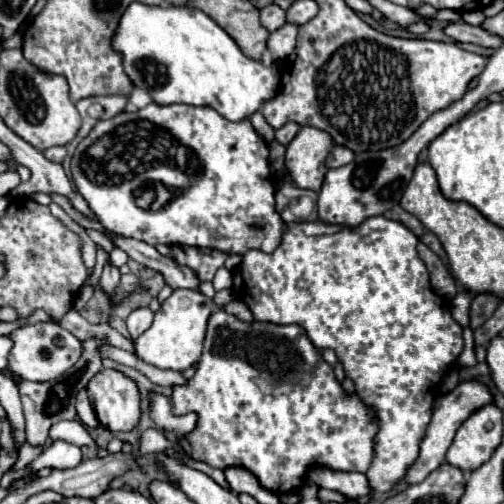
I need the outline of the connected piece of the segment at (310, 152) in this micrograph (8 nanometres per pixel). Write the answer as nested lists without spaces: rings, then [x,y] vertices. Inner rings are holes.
[[[306,128],[296,134],[296,138],[286,148],[284,164],[292,182],[298,188],[318,192],[322,186],[322,178],[326,176],[324,158],[328,156],[334,142],[330,142],[328,134],[322,130]]]

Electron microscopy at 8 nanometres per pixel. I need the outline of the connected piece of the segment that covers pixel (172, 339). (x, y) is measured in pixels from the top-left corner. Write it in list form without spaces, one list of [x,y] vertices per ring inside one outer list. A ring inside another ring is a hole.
[[[174,290],[174,294],[154,314],[154,324],[134,340],[136,354],[146,362],[162,370],[178,370],[194,366],[200,360],[202,344],[206,336],[208,316],[216,310],[214,302],[198,290]]]

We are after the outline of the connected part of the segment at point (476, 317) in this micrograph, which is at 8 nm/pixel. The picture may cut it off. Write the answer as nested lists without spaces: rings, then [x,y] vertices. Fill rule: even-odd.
[[[492,294],[474,296],[472,306],[470,306],[470,328],[472,330],[480,328],[494,314],[498,304],[500,304],[500,300],[496,296],[492,296]]]

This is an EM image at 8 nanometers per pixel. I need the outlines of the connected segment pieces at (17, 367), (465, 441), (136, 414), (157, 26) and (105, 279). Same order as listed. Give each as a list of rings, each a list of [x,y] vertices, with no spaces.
[[[54,322],[26,324],[12,330],[8,336],[14,342],[8,356],[8,368],[22,380],[30,380],[30,382],[46,382],[62,376],[78,362],[82,354],[82,342],[72,332],[64,330],[60,324]]]
[[[486,404],[460,424],[454,442],[446,452],[446,462],[460,470],[476,470],[494,454],[500,442],[502,410],[496,404]]]
[[[100,370],[86,386],[98,422],[108,430],[132,430],[140,420],[140,392],[116,370]]]
[[[134,2],[126,8],[118,32],[114,36],[114,48],[124,56],[124,70],[136,88],[146,90],[152,100],[160,106],[188,104],[188,106],[210,106],[230,122],[240,122],[252,116],[264,102],[274,98],[280,84],[278,64],[272,62],[268,68],[260,60],[252,60],[240,52],[236,42],[202,10],[188,6],[146,6]]]
[[[106,260],[104,272],[102,272],[102,278],[100,278],[104,294],[112,294],[114,292],[114,286],[118,286],[118,278],[120,278],[120,270],[116,266],[112,266],[110,260]]]

